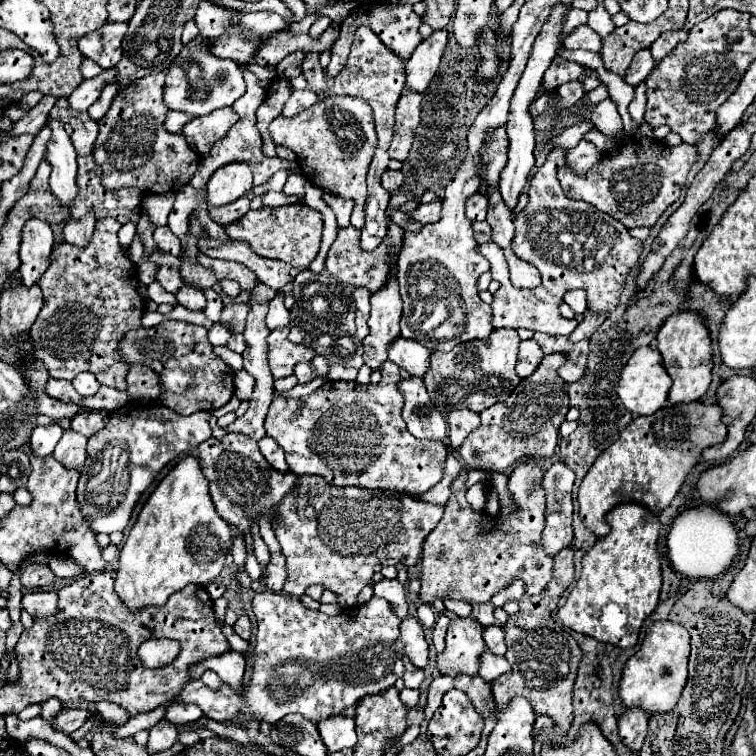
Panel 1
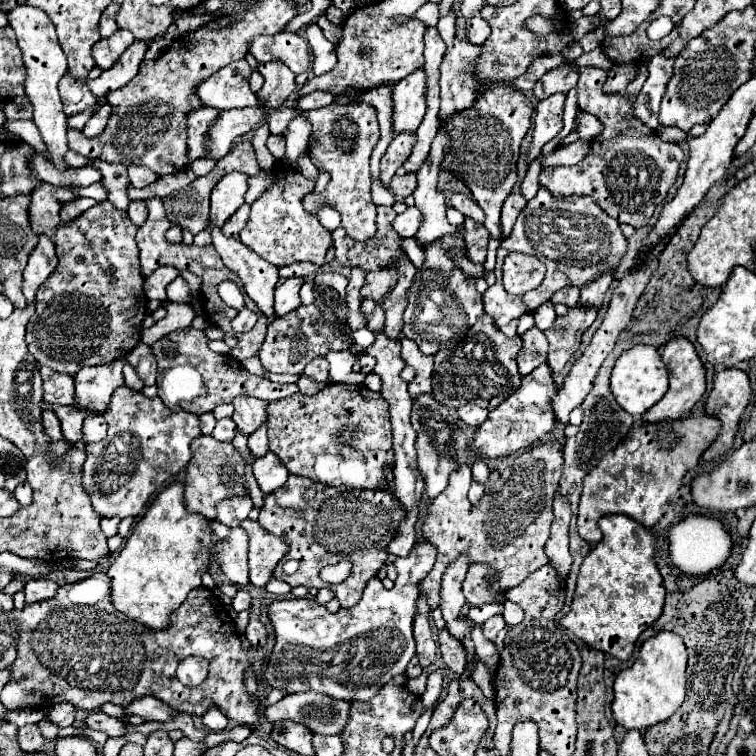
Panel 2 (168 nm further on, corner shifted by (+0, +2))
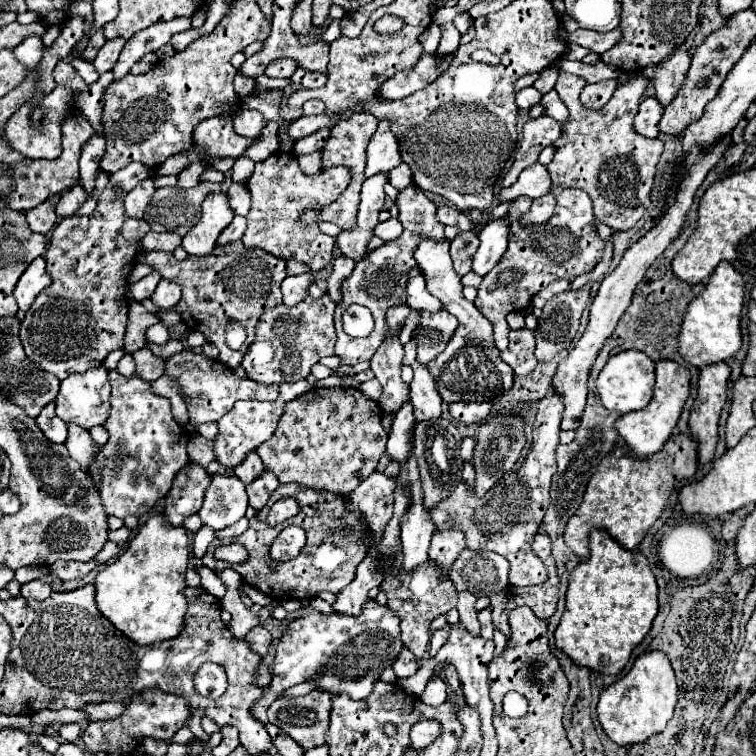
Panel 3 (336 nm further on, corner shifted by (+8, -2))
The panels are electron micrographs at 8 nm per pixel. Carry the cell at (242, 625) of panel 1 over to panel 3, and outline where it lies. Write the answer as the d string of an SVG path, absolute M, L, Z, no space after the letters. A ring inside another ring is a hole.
M259 625L259 627L251 629L245 639L249 641L249 645L251 645L251 649L253 649L255 653L259 653L261 657L267 655L267 649L269 649L269 645L271 645L271 633L269 633L265 627Z

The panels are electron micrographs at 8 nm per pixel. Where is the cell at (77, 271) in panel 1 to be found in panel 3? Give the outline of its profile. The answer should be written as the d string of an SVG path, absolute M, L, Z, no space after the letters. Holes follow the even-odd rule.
M131 163L123 167L121 171L109 177L109 183L101 191L97 207L91 215L65 217L51 233L45 261L47 261L47 273L51 275L53 283L35 299L35 303L27 311L27 317L21 323L19 337L25 347L27 357L35 361L41 369L57 375L61 381L73 373L83 373L87 369L99 367L111 351L115 351L117 347L123 347L127 311L129 311L129 301L123 297L123 293L127 289L127 277L135 265L137 243L149 231L149 225L147 221L133 219L125 213L123 197L115 195L115 187L117 183L129 183L129 191L131 191L151 173L153 171L141 163Z

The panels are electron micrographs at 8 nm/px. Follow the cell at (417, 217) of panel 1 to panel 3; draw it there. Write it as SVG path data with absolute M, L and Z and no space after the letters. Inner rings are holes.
M391 217L391 219L383 221L383 223L379 223L373 233L375 233L379 239L383 239L383 241L393 241L393 239L397 239L397 237L403 233L403 225L401 225L399 219L393 219L393 217Z

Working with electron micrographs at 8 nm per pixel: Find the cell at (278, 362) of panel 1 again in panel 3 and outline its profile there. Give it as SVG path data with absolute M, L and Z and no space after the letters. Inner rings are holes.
M329 295L321 299L305 297L295 307L277 305L259 317L255 327L255 343L247 349L241 365L249 379L269 385L269 383L295 383L311 373L311 367L327 355L333 355L335 347L335 327L333 327L335 303Z

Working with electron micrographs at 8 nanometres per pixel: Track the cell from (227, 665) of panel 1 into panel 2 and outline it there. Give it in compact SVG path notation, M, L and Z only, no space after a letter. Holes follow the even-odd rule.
M295 693L285 695L275 705L265 707L263 715L267 721L275 723L281 719L291 719L309 727L313 733L335 735L347 725L347 701L337 701L321 693Z

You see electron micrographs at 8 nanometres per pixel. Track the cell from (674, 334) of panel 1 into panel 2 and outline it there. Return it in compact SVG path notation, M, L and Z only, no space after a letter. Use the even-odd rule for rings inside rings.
M673 337L669 339L663 347L661 347L661 359L669 371L669 391L665 393L665 397L651 407L645 415L643 421L665 421L665 419L681 419L685 417L693 405L703 397L705 393L705 367L693 347L691 341L687 341L687 337Z

